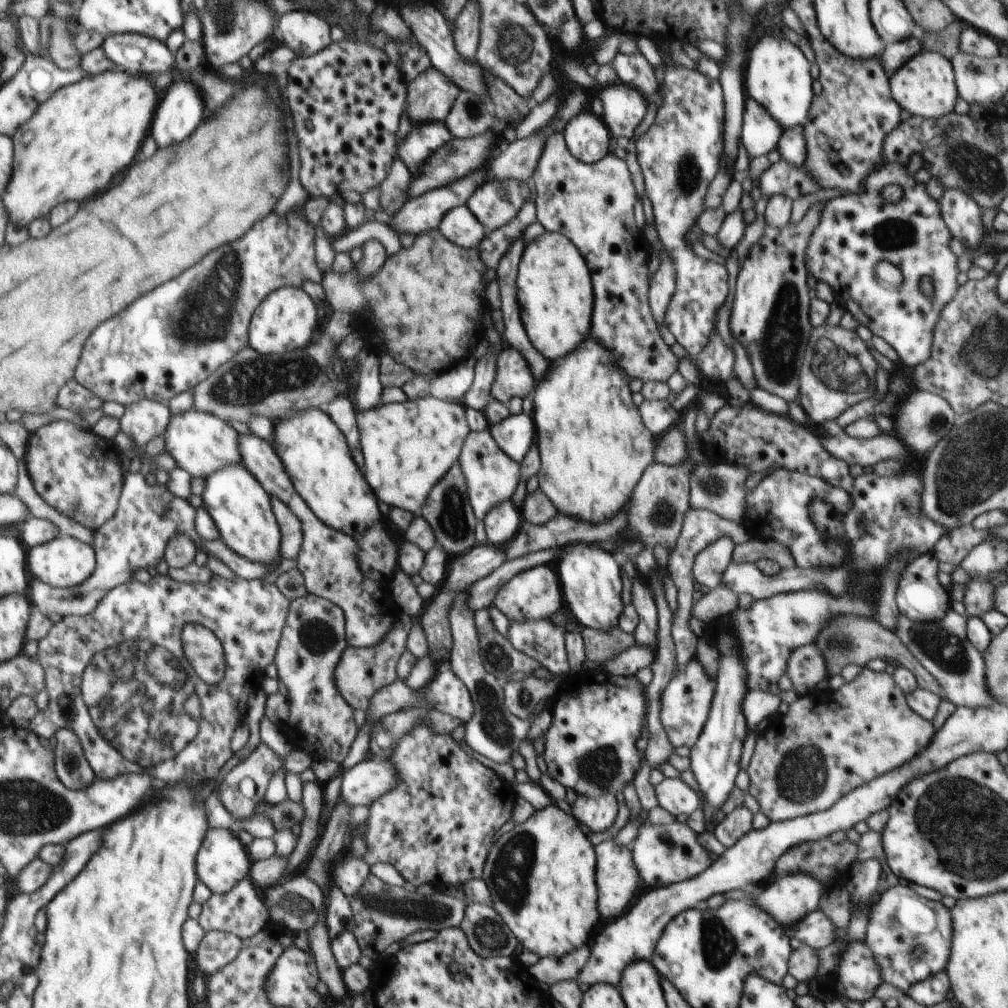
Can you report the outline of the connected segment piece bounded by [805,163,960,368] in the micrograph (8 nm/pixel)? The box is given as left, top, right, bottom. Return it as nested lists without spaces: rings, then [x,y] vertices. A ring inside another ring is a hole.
[[[886,163],[884,168],[872,171],[866,179],[866,192],[836,194],[827,200],[820,224],[815,227],[805,250],[805,267],[807,274],[810,271],[817,281],[824,281],[832,287],[836,302],[850,311],[873,334],[888,342],[904,366],[914,368],[923,365],[931,357],[933,328],[942,309],[954,298],[960,285],[957,281],[960,274],[957,258],[949,245],[953,236],[941,215],[939,202],[928,195],[926,184],[917,184],[914,176],[907,174],[906,165]],[[888,184],[898,184],[902,188],[902,198],[898,202],[886,202],[882,197],[882,188]],[[882,260],[894,264],[902,272],[904,280],[900,286],[886,284],[876,276],[874,267]],[[922,276],[930,276],[934,281],[934,298],[920,292]]]

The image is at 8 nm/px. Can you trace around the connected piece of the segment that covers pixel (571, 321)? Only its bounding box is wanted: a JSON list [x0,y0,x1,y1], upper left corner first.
[517,231,594,360]

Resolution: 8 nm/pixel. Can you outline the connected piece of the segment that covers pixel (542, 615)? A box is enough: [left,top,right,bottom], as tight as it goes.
[492,565,563,623]

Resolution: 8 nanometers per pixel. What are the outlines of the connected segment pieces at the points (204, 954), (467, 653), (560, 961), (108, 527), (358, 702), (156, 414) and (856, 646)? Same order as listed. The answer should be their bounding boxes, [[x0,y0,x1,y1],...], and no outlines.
[[195,930,243,977],[448,590,532,762],[528,945,590,986],[30,470,278,617],[335,614,412,710],[119,399,171,448],[814,615,943,697]]

